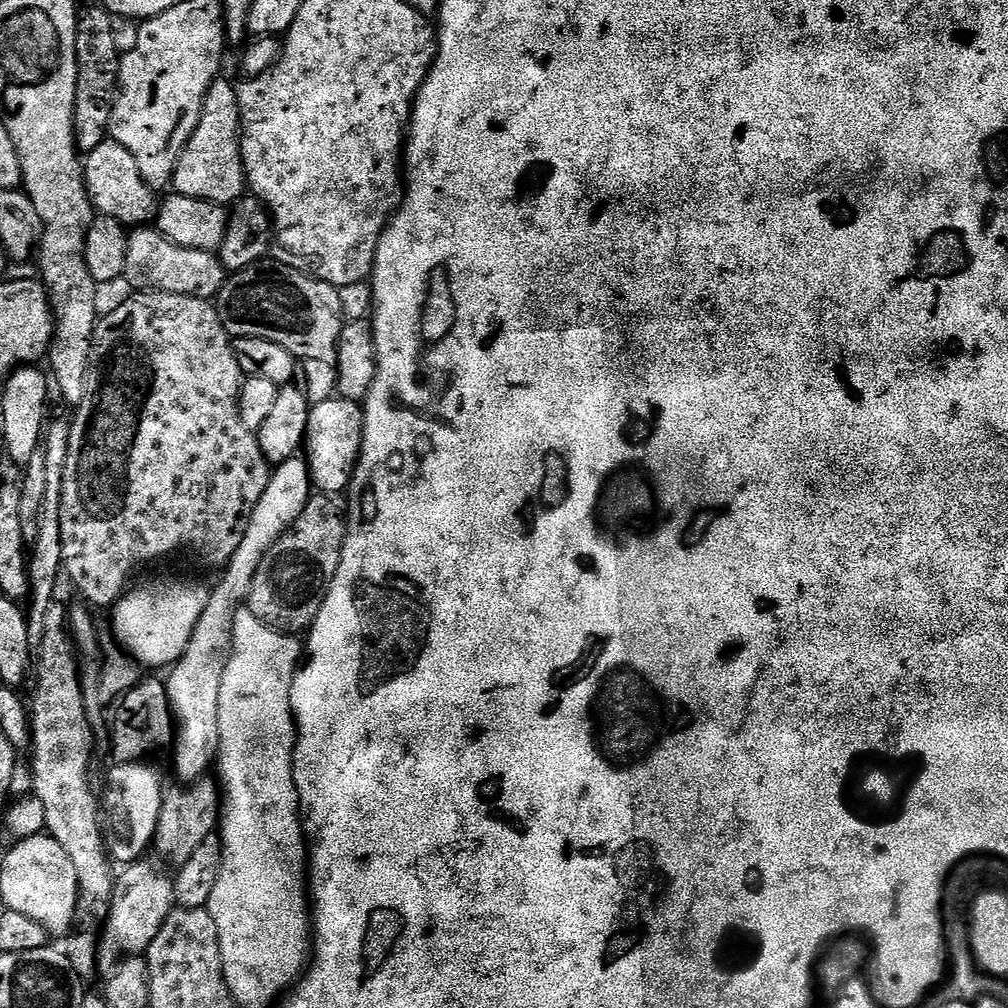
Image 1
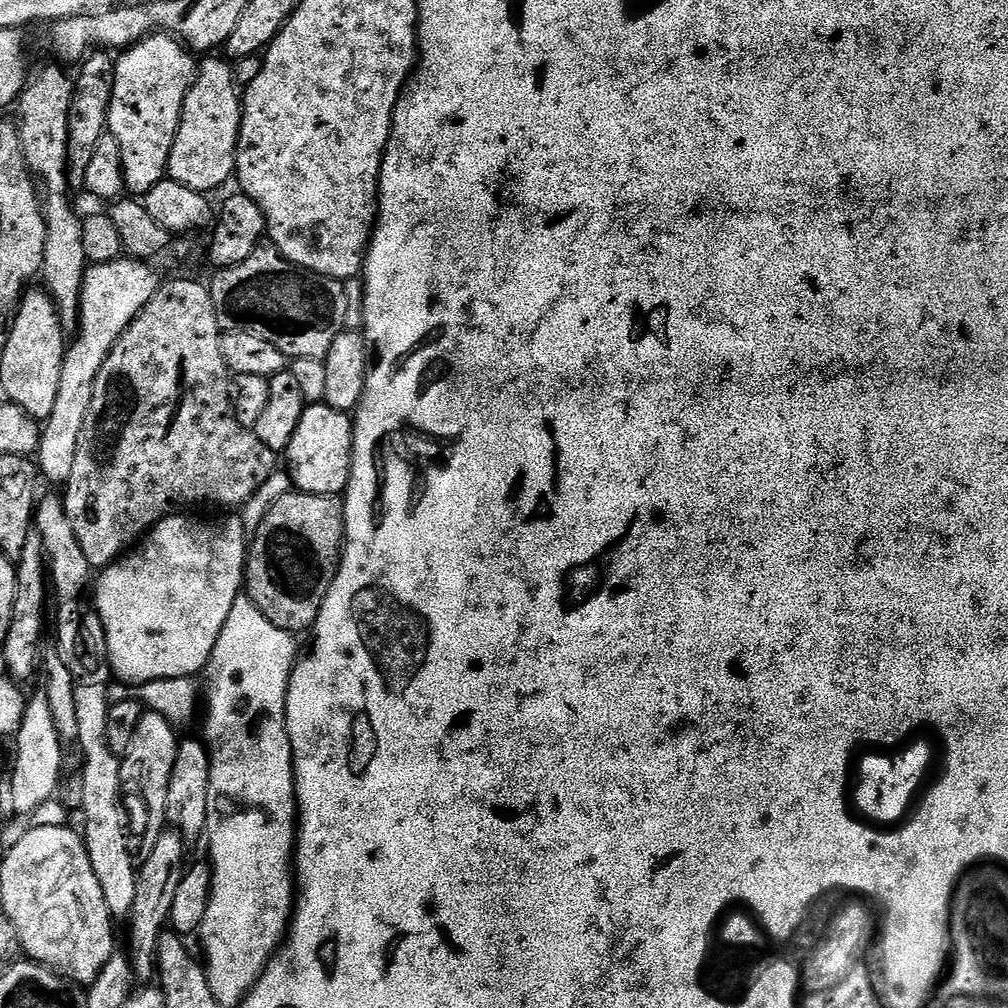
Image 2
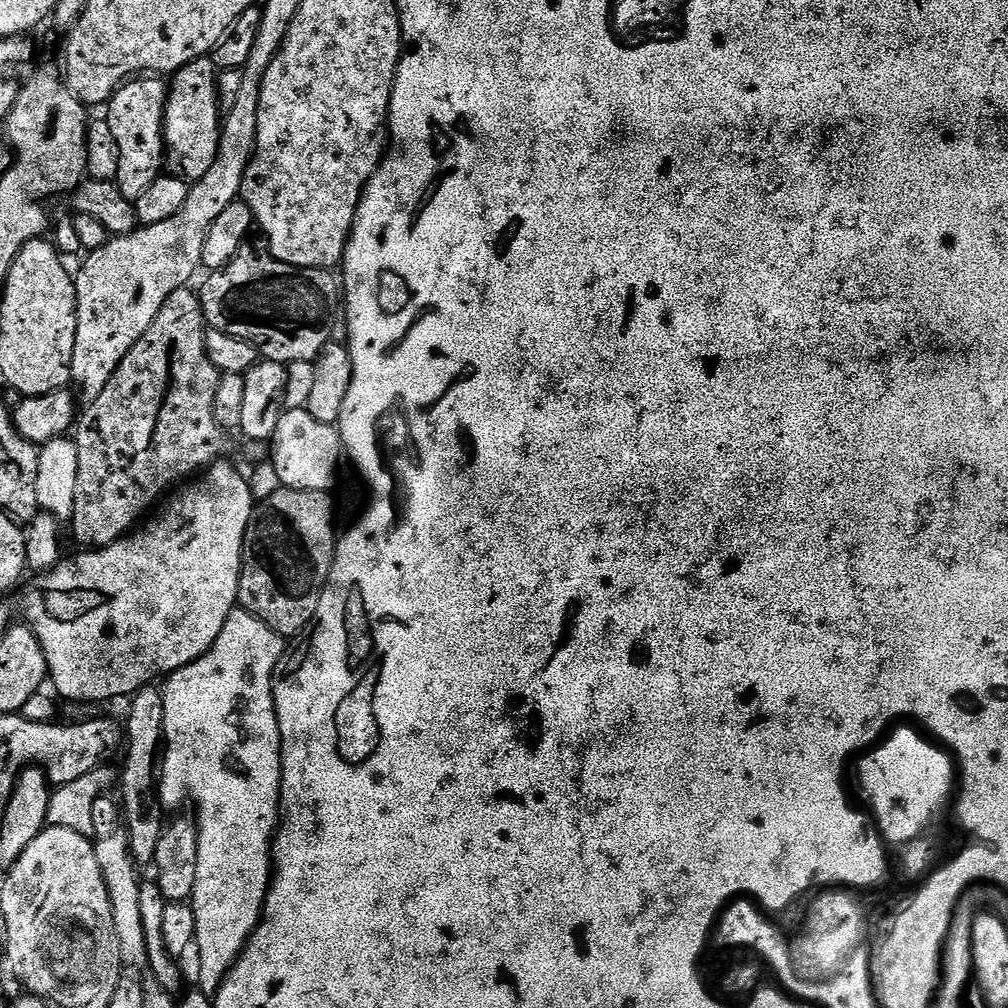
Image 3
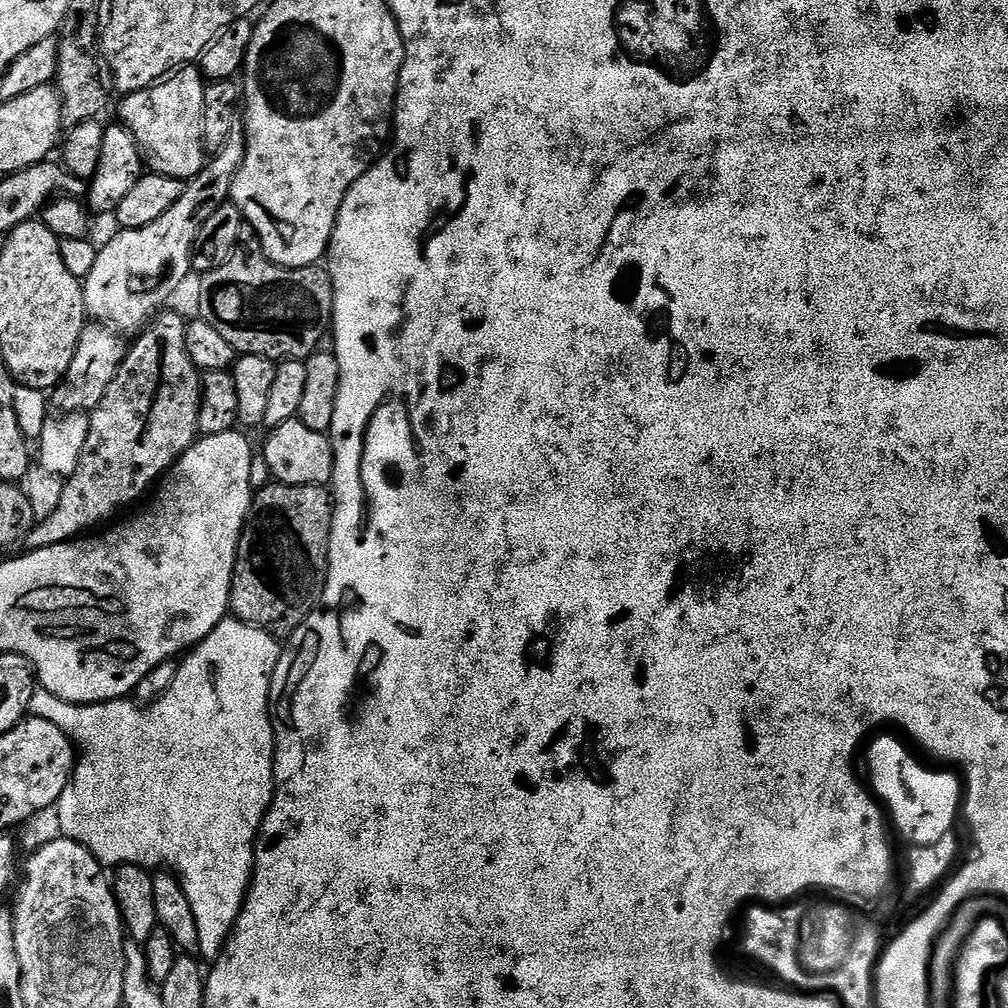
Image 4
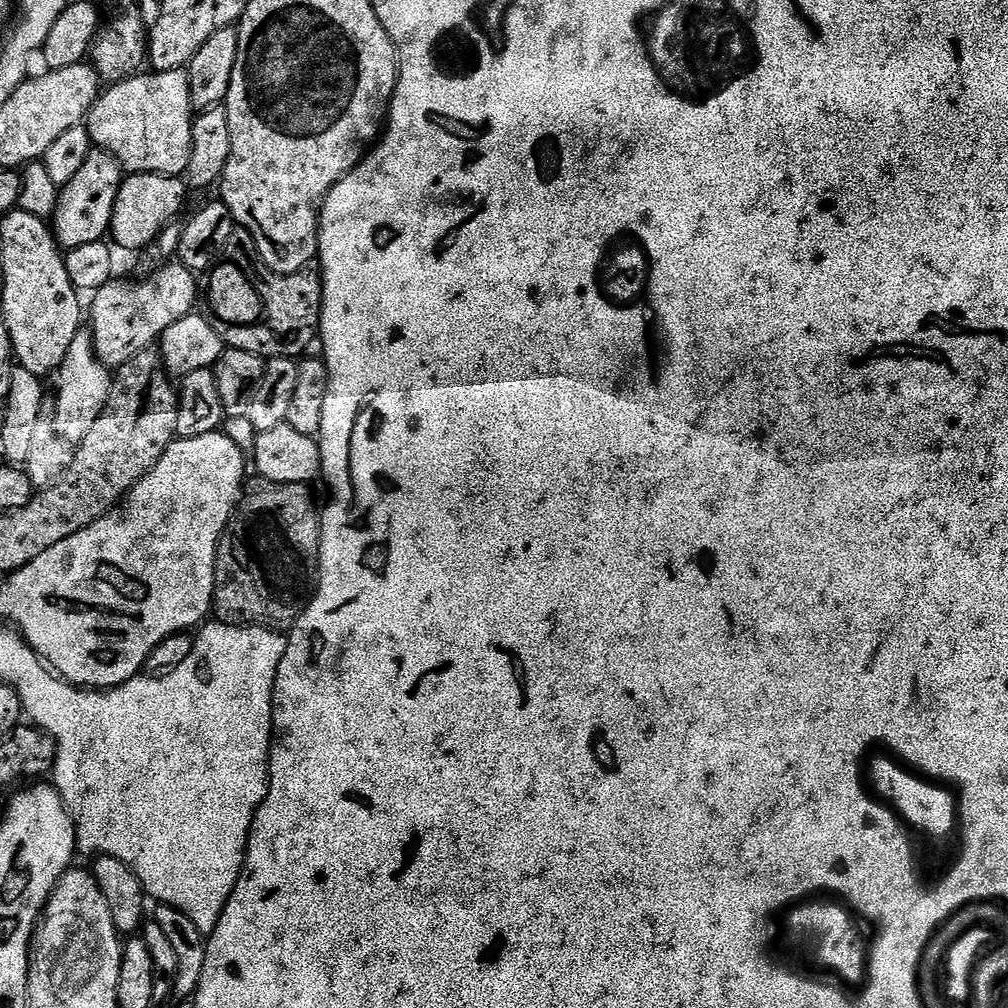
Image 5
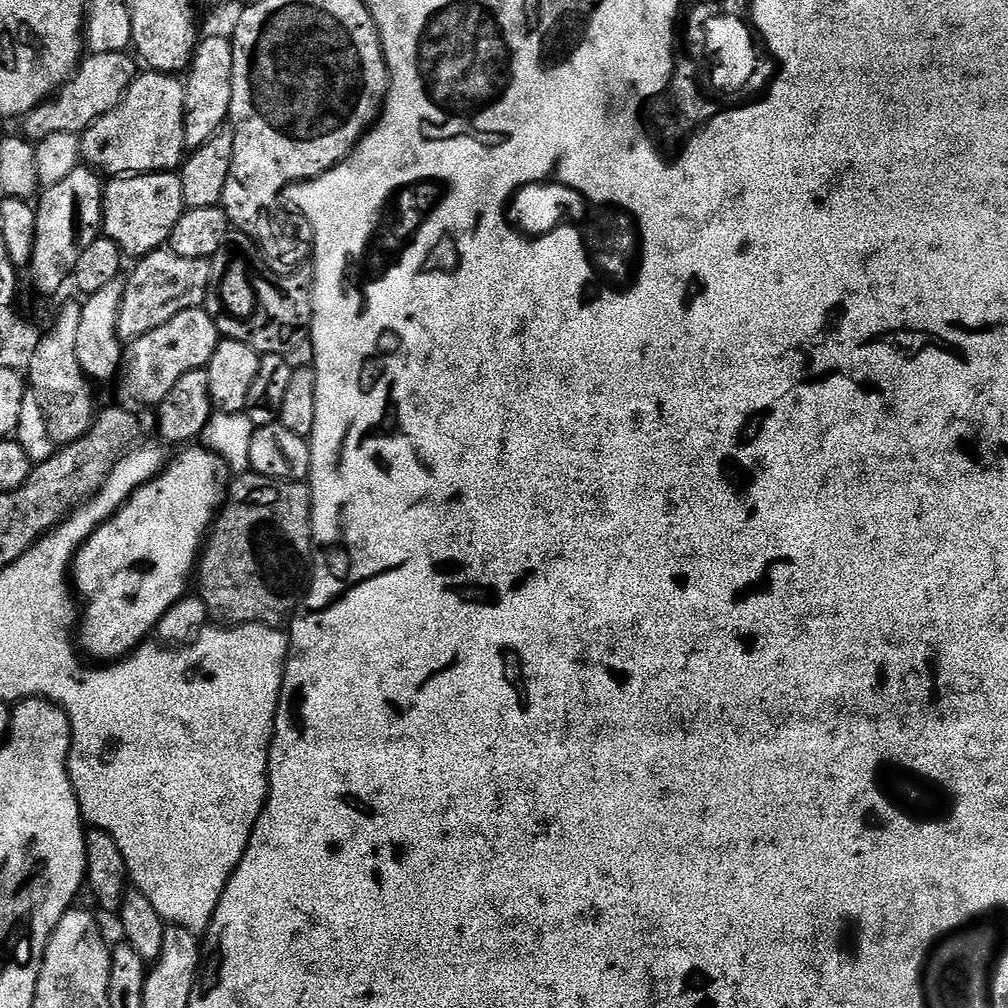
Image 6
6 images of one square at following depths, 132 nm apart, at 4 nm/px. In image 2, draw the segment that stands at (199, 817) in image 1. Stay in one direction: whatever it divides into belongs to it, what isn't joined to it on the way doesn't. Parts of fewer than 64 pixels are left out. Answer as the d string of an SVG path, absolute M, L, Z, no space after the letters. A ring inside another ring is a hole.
M165 830L160 833L158 842L154 842L154 850L150 850L150 858L142 862L136 868L136 889L134 890L134 906L131 916L127 917L128 924L128 949L126 955L132 966L132 975L137 981L148 982L154 976L154 965L156 963L156 951L162 929L171 921L172 906L174 904L174 890L178 890L178 882L185 871L185 864L181 861L184 858L185 843L181 840L179 833L174 830Z

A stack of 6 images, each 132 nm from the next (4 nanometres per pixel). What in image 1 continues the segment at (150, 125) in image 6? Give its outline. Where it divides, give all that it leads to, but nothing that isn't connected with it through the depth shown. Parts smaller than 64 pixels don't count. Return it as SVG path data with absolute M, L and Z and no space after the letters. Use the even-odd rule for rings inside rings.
M218 78L208 88L202 106L202 114L198 118L198 126L191 129L190 135L180 148L180 157L176 160L176 169L172 175L171 187L177 196L202 198L215 204L231 206L241 199L246 192L244 159L240 157L240 103L236 97L237 85L225 78Z

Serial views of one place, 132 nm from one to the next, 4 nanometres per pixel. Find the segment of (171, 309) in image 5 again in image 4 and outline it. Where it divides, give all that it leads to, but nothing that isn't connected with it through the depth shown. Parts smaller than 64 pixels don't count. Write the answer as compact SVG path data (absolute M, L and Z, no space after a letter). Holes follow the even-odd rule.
M95 322L85 323L82 334L78 338L78 346L74 350L74 359L70 362L70 370L66 370L63 380L50 392L50 404L57 413L82 412L91 413L92 409L102 402L102 394L114 382L114 374L122 366L129 345L124 344L125 337L107 324Z

